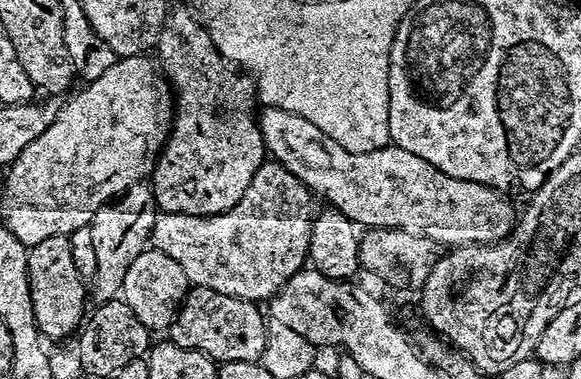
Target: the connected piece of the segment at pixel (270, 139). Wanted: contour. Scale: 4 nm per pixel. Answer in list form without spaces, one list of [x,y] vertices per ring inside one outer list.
[[[272,106],[264,110],[266,112],[262,113],[261,125],[268,155],[277,163],[291,169],[310,189],[318,193],[321,191],[332,207],[347,214],[347,218],[351,218],[359,226],[366,226],[371,230],[402,228],[405,232],[428,236],[438,243],[445,242],[447,246],[495,244],[504,240],[517,227],[518,209],[513,209],[513,204],[505,197],[508,195],[504,191],[479,182],[451,178],[451,174],[443,174],[443,170],[419,158],[419,154],[411,154],[411,150],[396,146],[376,148],[370,152],[352,152],[335,142],[335,138],[331,138],[319,126],[315,126],[315,122],[299,114]]]

